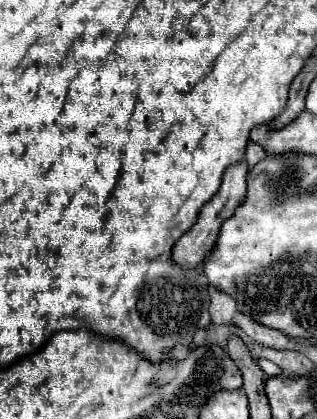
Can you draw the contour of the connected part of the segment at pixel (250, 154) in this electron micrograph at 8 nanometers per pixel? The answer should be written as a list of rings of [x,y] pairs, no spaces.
[[[249,143],[247,151],[245,151],[245,159],[247,159],[249,167],[253,167],[255,163],[259,163],[259,161],[261,161],[261,159],[265,159],[265,157],[267,157],[267,153],[265,153],[265,149],[261,149],[261,145]]]

